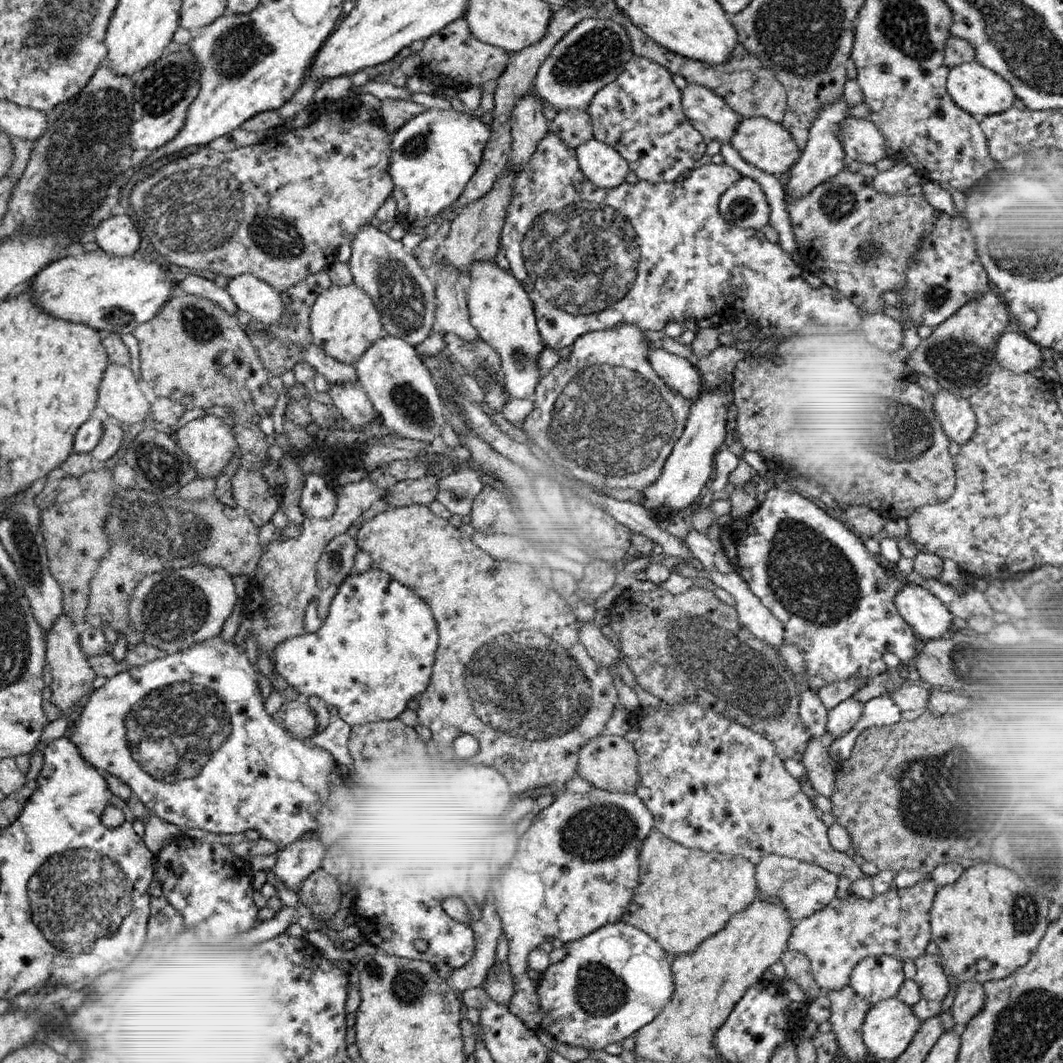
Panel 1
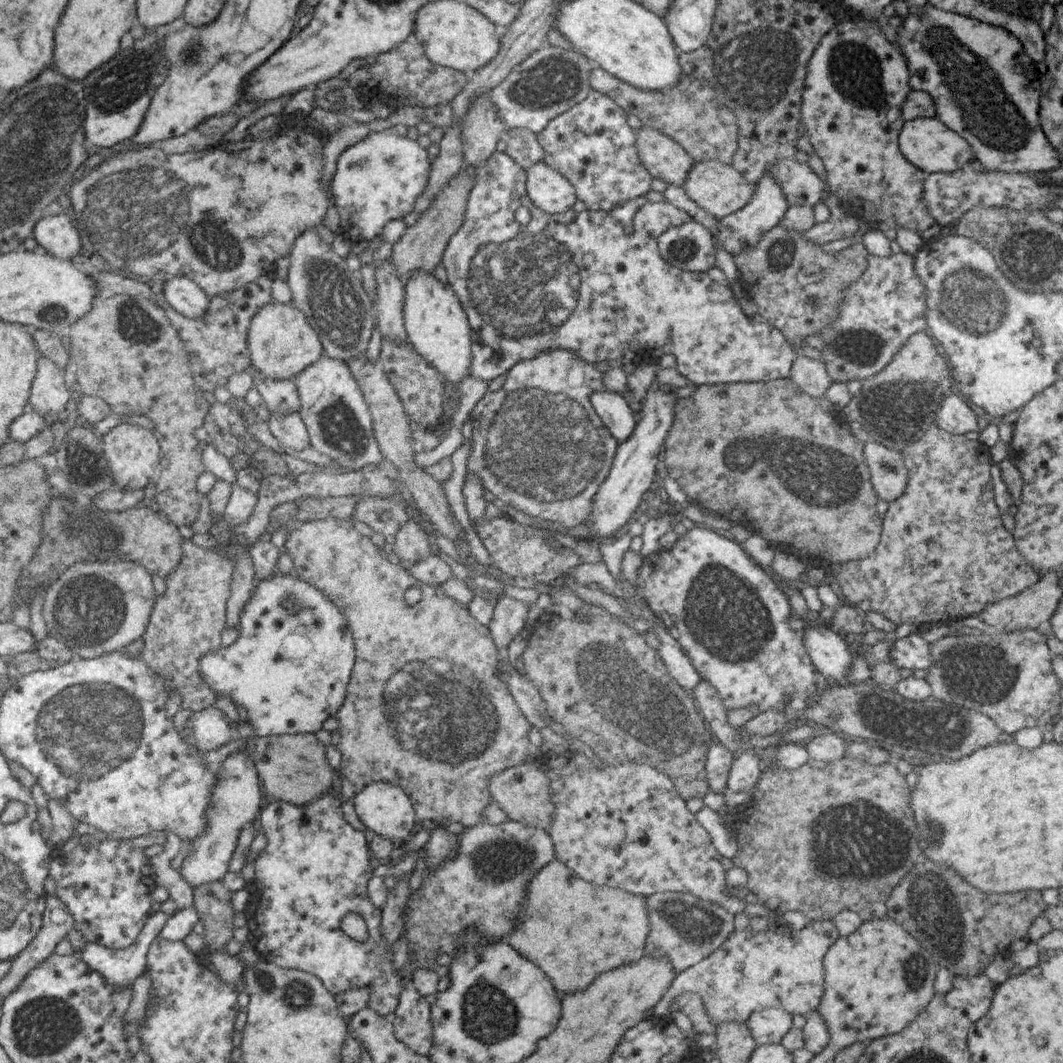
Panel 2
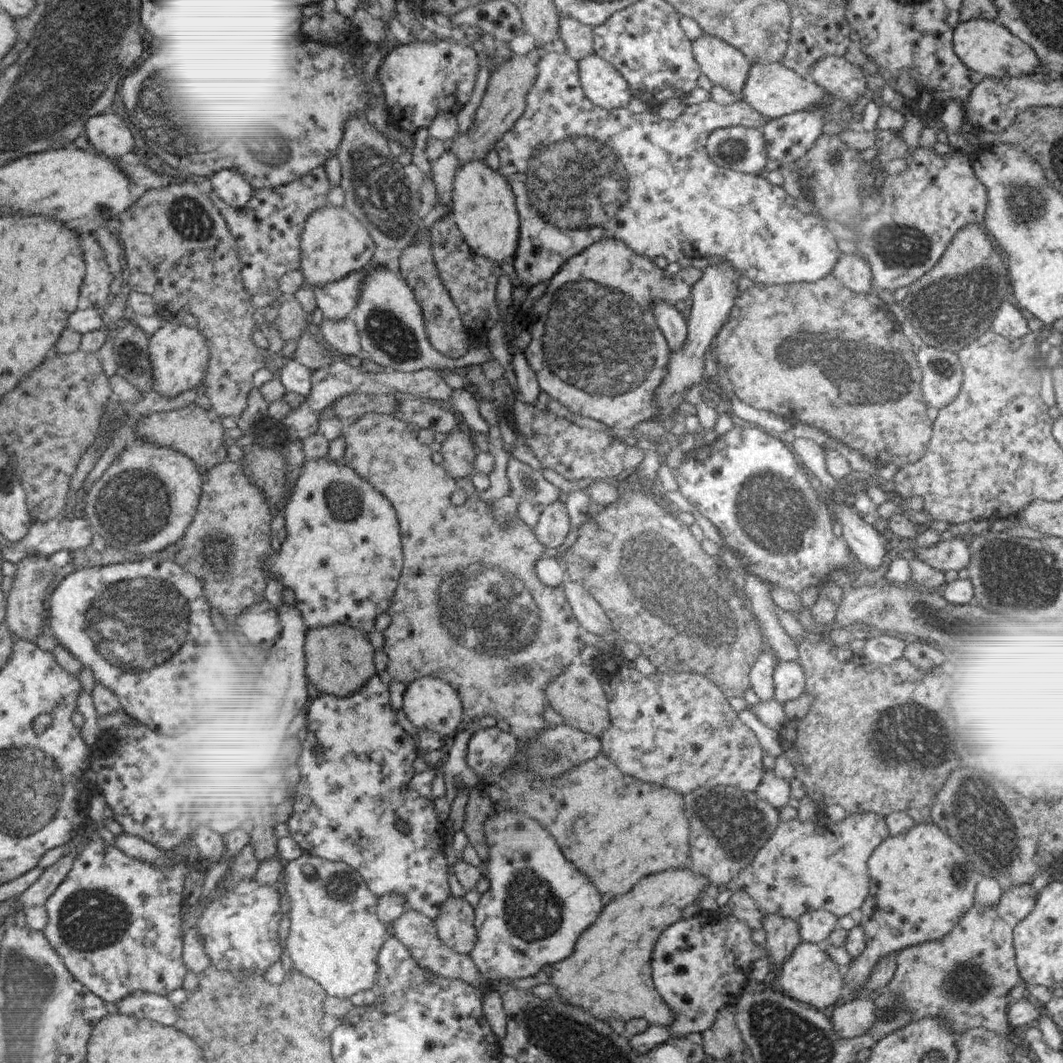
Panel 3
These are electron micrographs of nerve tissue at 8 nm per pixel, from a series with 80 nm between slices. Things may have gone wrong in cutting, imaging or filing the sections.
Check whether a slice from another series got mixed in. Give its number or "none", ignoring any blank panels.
none

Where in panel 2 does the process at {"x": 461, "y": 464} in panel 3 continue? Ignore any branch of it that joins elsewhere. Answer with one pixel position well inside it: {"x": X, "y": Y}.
{"x": 412, "y": 544}

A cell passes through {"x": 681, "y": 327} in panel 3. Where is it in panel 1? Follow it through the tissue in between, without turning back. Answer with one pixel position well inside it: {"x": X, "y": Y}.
{"x": 682, "y": 375}

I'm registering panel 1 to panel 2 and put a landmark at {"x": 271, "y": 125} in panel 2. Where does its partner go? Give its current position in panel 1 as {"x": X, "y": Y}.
{"x": 322, "y": 115}

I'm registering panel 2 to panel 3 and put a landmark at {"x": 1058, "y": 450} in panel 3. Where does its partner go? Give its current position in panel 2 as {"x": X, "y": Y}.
{"x": 1009, "y": 548}

